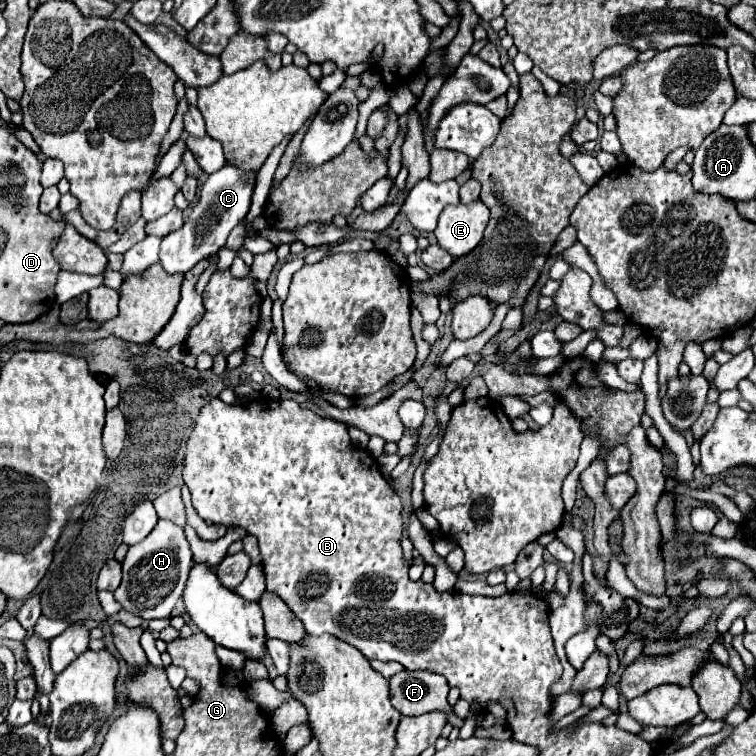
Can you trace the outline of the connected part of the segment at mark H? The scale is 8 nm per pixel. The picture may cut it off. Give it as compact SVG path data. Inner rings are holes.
M160 519L154 533L130 547L122 561L122 583L114 591L118 603L130 611L140 615L142 619L168 619L176 601L182 597L188 573L192 569L192 551L186 541L184 529L174 525L172 521Z

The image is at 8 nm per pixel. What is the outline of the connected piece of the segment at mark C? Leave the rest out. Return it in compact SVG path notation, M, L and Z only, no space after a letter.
M226 163L220 171L212 173L206 179L206 183L202 185L202 191L200 191L200 199L198 199L198 203L192 205L192 211L190 211L188 219L184 221L182 229L162 237L160 263L166 273L186 273L196 263L214 257L226 245L230 231L236 225L240 225L240 221L246 217L250 203L252 203L252 193L254 193L258 171L252 171L246 177L244 177L244 173L248 173L248 171L242 171L242 167L238 167L238 165Z

